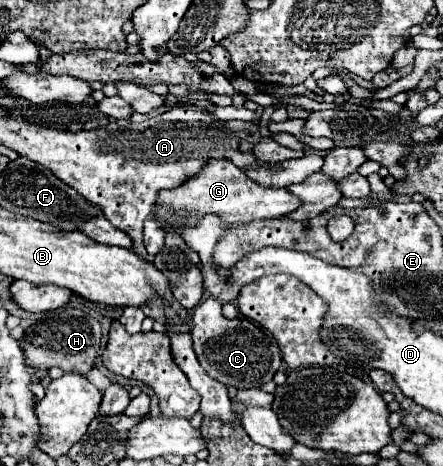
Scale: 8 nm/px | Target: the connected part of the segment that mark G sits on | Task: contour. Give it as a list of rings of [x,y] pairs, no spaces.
[[[222,159],[218,163],[206,163],[206,167],[202,169],[202,175],[188,179],[186,185],[160,191],[158,203],[170,207],[172,211],[186,209],[186,211],[196,211],[198,215],[218,213],[218,215],[222,215],[222,219],[226,219],[226,223],[250,223],[250,221],[260,221],[260,219],[282,219],[302,205],[298,195],[292,195],[288,189],[264,187],[264,185],[252,181],[240,167],[236,167],[228,159]]]

